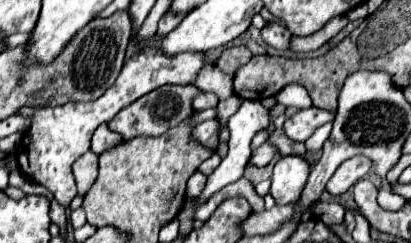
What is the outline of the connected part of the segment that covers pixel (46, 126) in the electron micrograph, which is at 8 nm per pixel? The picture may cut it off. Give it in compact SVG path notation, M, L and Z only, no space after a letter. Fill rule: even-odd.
M145 48L137 54L133 54L121 74L117 76L115 84L99 98L93 102L69 102L63 106L55 108L19 108L17 114L25 116L31 120L21 146L17 148L17 160L19 168L25 176L35 180L37 184L45 186L47 190L53 192L55 200L69 210L71 200L77 196L75 188L75 178L71 172L71 166L77 158L81 158L89 150L91 136L95 128L101 122L113 120L113 116L133 104L137 98L145 96L149 90L155 90L163 84L193 84L197 80L199 70L207 64L207 54L205 52L187 52L179 56L161 56L157 48Z

